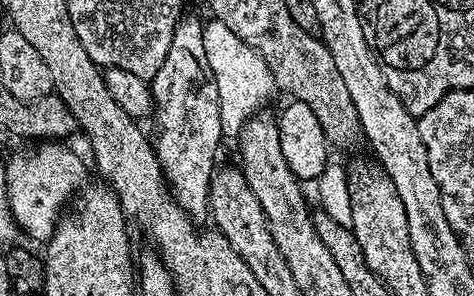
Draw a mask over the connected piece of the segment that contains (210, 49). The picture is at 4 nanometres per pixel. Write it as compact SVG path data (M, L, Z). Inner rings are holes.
M208 19L203 26L205 58L209 58L209 70L217 82L217 98L221 102L221 126L224 133L237 134L247 120L260 111L259 108L271 95L276 95L275 79L261 54L253 50L225 22Z

